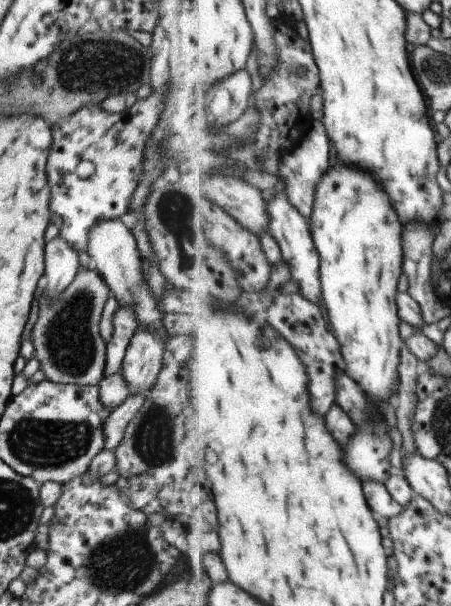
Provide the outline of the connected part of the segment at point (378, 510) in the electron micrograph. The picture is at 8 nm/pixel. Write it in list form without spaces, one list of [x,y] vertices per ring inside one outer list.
[[[367,480],[365,489],[375,515],[382,521],[388,522],[392,517],[401,515],[405,511],[406,507],[393,497],[385,482]]]

